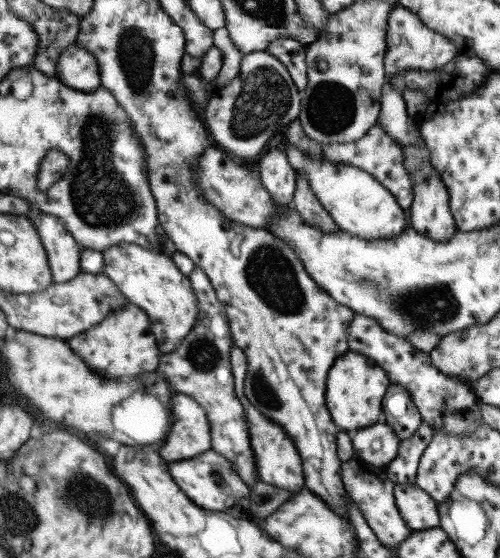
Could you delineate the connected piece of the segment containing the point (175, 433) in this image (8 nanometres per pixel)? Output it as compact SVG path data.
M171 392L170 395L169 433L165 437L165 445L161 445L157 453L167 461L177 461L207 451L211 435L205 411L188 395L179 392Z

